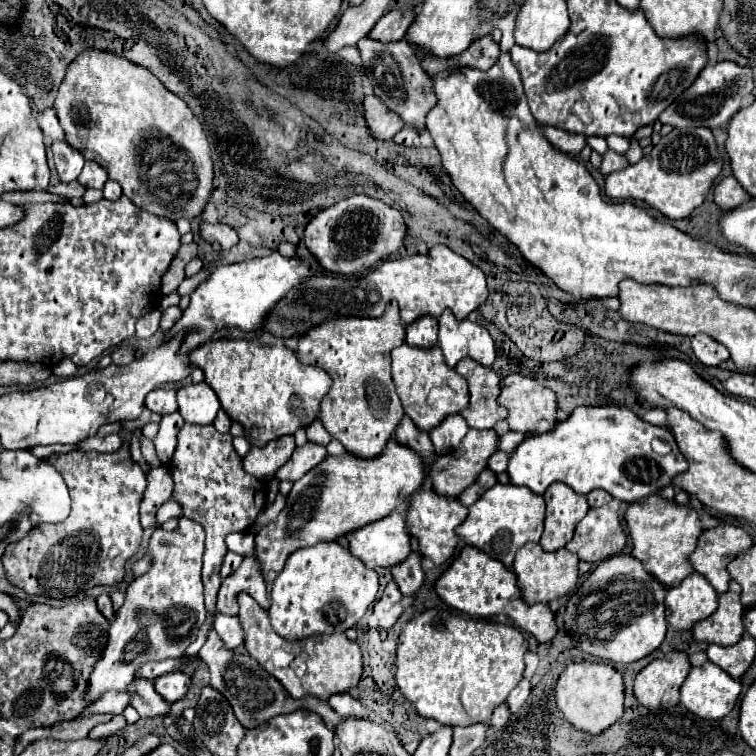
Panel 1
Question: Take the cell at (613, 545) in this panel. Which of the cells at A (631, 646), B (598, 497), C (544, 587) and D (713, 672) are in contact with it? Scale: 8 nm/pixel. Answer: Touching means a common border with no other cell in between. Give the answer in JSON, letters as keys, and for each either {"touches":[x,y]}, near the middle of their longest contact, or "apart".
{"A":{"touches":[608,557]},"B":{"touches":[599,506]},"C":{"touches":[573,552]},"D":"apart"}

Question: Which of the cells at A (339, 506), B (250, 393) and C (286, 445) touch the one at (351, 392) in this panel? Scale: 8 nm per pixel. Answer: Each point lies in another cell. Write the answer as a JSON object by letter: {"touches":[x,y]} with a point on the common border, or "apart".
{"A":{"touches":[370,457]},"B":{"touches":[320,368]},"C":"apart"}

